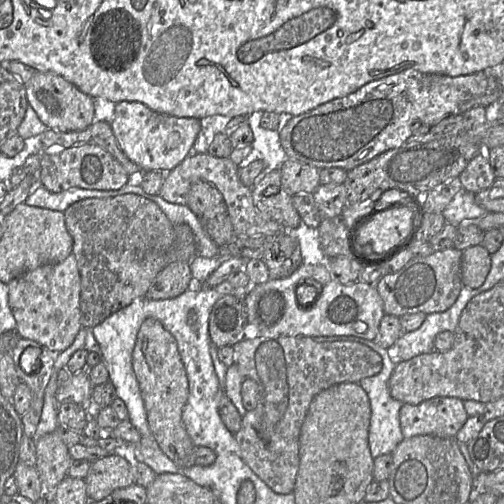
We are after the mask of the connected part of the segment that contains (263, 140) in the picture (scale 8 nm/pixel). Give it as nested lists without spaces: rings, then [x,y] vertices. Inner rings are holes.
[[[260,123],[255,128],[253,128],[252,126],[249,127],[253,132],[254,139],[251,143],[252,151],[247,157],[247,161],[262,160],[265,164],[265,171],[279,170],[282,164],[288,159],[280,143],[279,130],[265,129],[260,126]]]

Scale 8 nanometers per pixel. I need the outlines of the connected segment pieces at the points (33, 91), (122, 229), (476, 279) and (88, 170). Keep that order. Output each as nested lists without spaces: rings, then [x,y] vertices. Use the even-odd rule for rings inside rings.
[[[36,72],[24,86],[28,105],[47,128],[59,132],[82,131],[95,121],[93,98],[57,74]]]
[[[132,193],[83,199],[70,205],[63,214],[73,240],[72,254],[81,280],[81,325],[82,328],[93,328],[135,299],[145,296],[159,272],[169,265],[167,249],[174,241],[173,224],[155,202]]]
[[[481,244],[462,251],[461,278],[463,285],[469,288],[480,287],[491,269],[491,254]]]
[[[92,144],[58,148],[54,153],[43,154],[38,177],[42,185],[52,193],[70,188],[116,190],[125,186],[129,180],[129,174],[109,152]]]

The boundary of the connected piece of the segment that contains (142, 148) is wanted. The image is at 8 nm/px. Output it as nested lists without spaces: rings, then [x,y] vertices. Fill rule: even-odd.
[[[135,101],[116,103],[114,117],[109,124],[120,149],[143,172],[173,170],[187,156],[192,155],[193,144],[201,131],[197,118],[160,114]]]

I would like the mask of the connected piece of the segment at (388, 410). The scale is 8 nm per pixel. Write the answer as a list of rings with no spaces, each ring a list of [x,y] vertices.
[[[331,335],[312,339],[315,342],[356,342],[371,348],[381,356],[383,361],[381,371],[374,376],[362,379],[361,381],[359,381],[359,385],[365,390],[370,399],[371,418],[368,433],[368,444],[370,453],[373,459],[376,459],[381,455],[391,454],[393,450],[397,447],[397,445],[404,439],[404,436],[401,432],[399,420],[399,411],[403,403],[394,399],[391,396],[389,392],[388,381],[396,363],[403,360],[396,360],[391,349],[385,349],[380,347],[374,342],[374,340],[367,340],[353,335]]]

